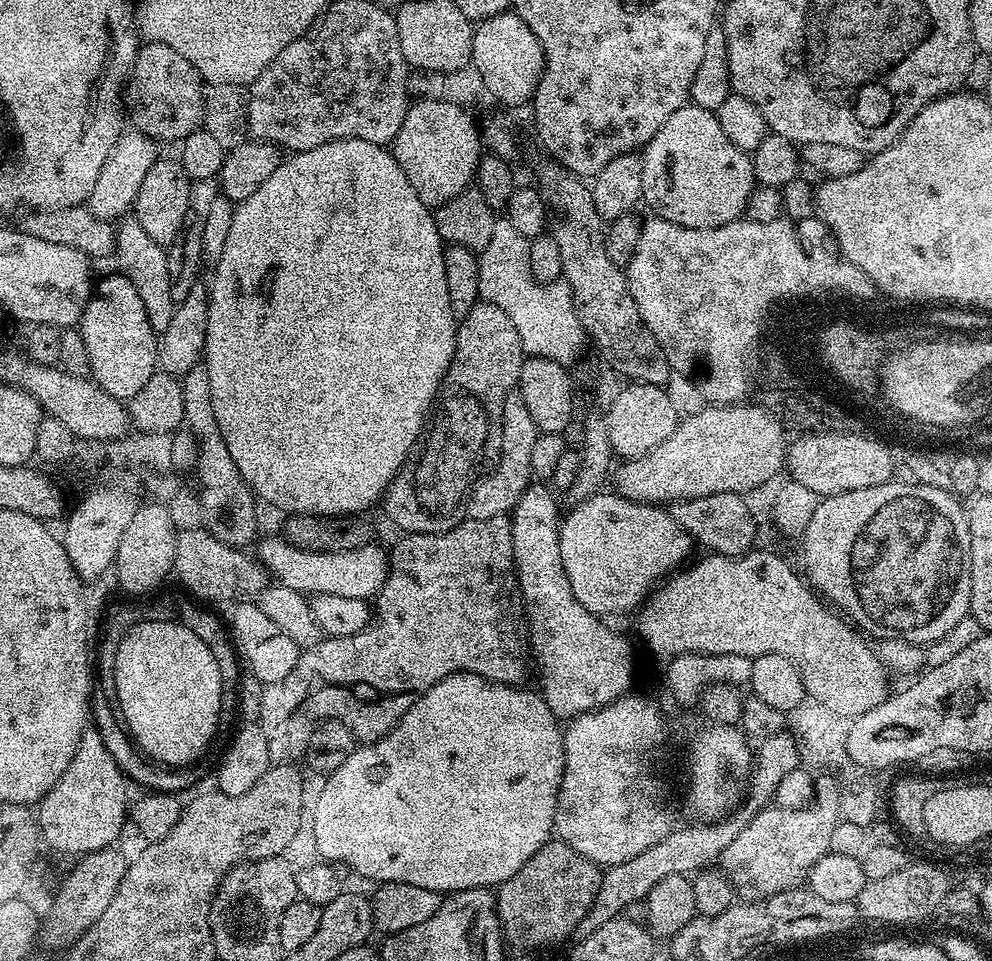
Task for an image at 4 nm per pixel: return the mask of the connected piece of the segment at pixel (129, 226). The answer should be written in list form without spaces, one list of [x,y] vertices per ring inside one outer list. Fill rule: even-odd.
[[[135,214],[121,216],[115,225],[116,250],[114,260],[120,263],[119,271],[138,290],[138,298],[146,306],[146,318],[150,318],[150,326],[157,334],[170,326],[170,318],[174,314],[176,304],[170,298],[170,266],[165,245],[154,242],[146,230],[142,230],[142,222],[138,222]]]

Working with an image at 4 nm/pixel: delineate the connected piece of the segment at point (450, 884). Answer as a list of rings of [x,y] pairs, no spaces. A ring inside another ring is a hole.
[[[459,672],[442,678],[393,726],[381,740],[357,747],[355,752],[338,766],[338,770],[327,773],[324,785],[320,788],[320,797],[316,800],[316,809],[312,812],[310,831],[317,844],[319,855],[325,861],[353,868],[360,876],[376,880],[380,884],[409,884],[422,886],[422,890],[434,890],[441,894],[461,892],[467,888],[487,888],[499,886],[508,881],[538,850],[554,836],[556,822],[556,803],[560,793],[560,783],[564,773],[564,733],[561,721],[546,706],[539,691],[523,692],[523,687],[496,684],[484,680],[469,672]]]

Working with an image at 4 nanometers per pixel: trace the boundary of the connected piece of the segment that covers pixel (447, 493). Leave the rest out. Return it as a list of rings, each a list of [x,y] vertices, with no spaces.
[[[478,302],[456,325],[454,358],[436,392],[436,399],[424,421],[424,429],[396,477],[388,484],[382,497],[384,512],[404,534],[434,534],[458,526],[465,511],[465,500],[473,484],[495,468],[502,450],[502,406],[504,397],[520,383],[520,371],[526,353],[514,330],[514,322],[498,310],[498,306]]]

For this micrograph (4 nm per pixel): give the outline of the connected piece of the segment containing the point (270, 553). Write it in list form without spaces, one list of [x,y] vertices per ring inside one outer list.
[[[279,535],[276,536],[270,537],[269,540],[259,541],[261,544],[258,559],[279,583],[299,592],[339,594],[341,598],[368,600],[375,597],[384,584],[384,579],[388,577],[390,556],[387,551],[383,552],[379,548],[379,543],[373,542],[358,550],[342,550],[342,554],[330,554],[329,552],[298,550],[298,546],[289,544]]]

